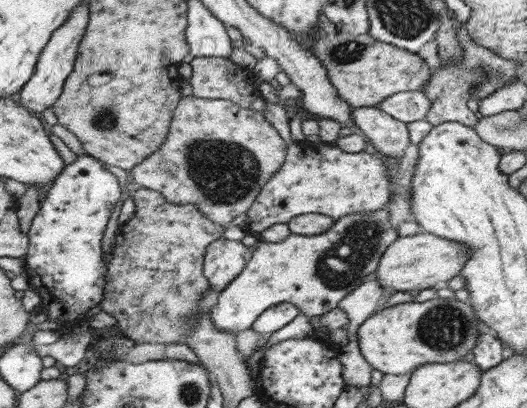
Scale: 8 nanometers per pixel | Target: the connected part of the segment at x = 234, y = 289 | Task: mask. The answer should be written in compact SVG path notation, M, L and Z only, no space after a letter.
M387 207L342 217L321 235L289 234L277 243L265 241L260 234L255 237L257 243L246 268L219 292L218 302L210 310L219 329L237 335L249 329L273 305L293 303L308 317L333 311L351 291L373 278L385 252L400 238L397 227L391 225Z

